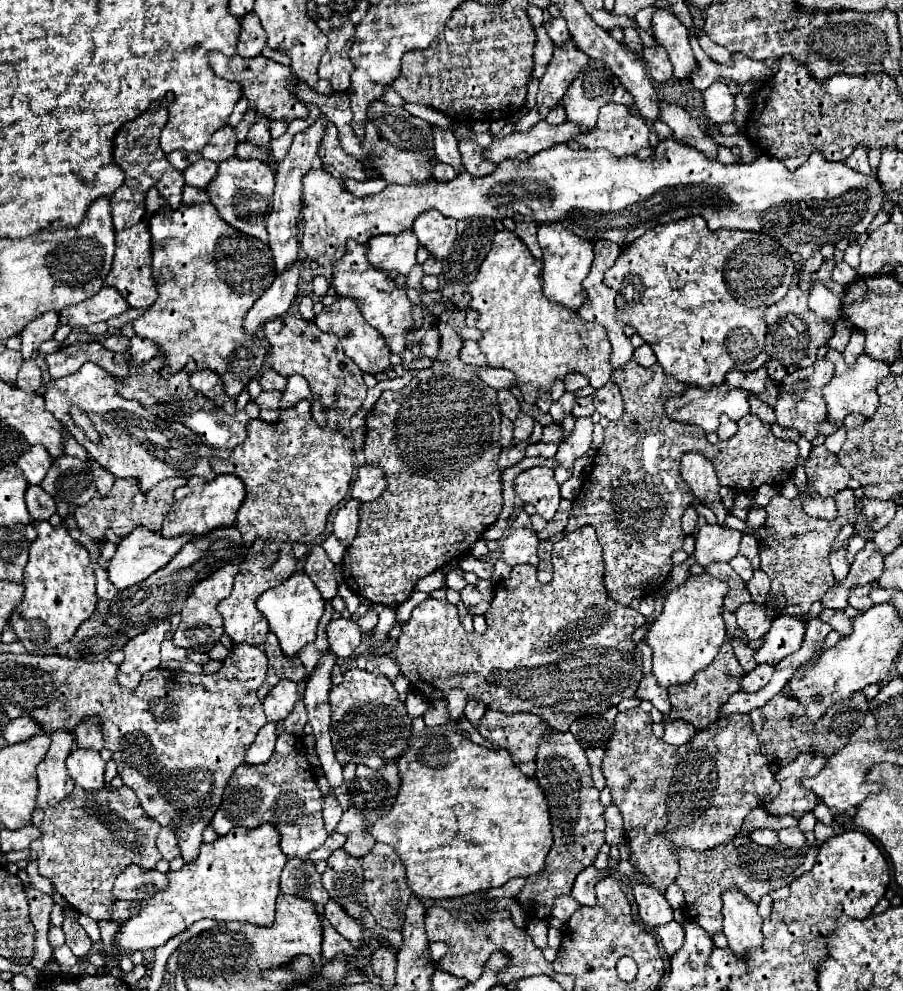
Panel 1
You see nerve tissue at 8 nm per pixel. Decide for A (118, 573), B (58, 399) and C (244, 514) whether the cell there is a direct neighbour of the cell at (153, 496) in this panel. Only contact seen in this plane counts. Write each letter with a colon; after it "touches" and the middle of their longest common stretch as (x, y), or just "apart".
A: touches (141, 526)
B: touches (152, 486)
C: apart

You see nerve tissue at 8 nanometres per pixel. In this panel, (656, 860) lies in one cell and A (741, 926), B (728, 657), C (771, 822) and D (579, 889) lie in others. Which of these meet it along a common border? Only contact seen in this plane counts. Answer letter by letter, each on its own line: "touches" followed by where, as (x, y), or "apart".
A: apart
B: touches (709, 725)
C: touches (747, 815)
D: apart

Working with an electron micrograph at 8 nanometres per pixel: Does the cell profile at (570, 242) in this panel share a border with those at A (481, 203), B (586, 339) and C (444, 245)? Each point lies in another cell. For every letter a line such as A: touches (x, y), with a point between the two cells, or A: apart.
A: touches (566, 229)
B: touches (547, 297)
C: apart

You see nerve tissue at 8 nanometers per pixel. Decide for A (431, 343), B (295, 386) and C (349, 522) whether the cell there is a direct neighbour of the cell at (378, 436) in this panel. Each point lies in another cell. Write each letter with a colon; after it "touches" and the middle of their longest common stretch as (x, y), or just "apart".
A: touches (440, 341)
B: apart
C: touches (358, 525)

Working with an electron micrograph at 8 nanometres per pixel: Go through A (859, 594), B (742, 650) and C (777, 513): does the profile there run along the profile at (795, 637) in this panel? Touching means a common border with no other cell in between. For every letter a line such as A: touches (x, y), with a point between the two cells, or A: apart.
A: apart
B: touches (755, 657)
C: touches (790, 614)

